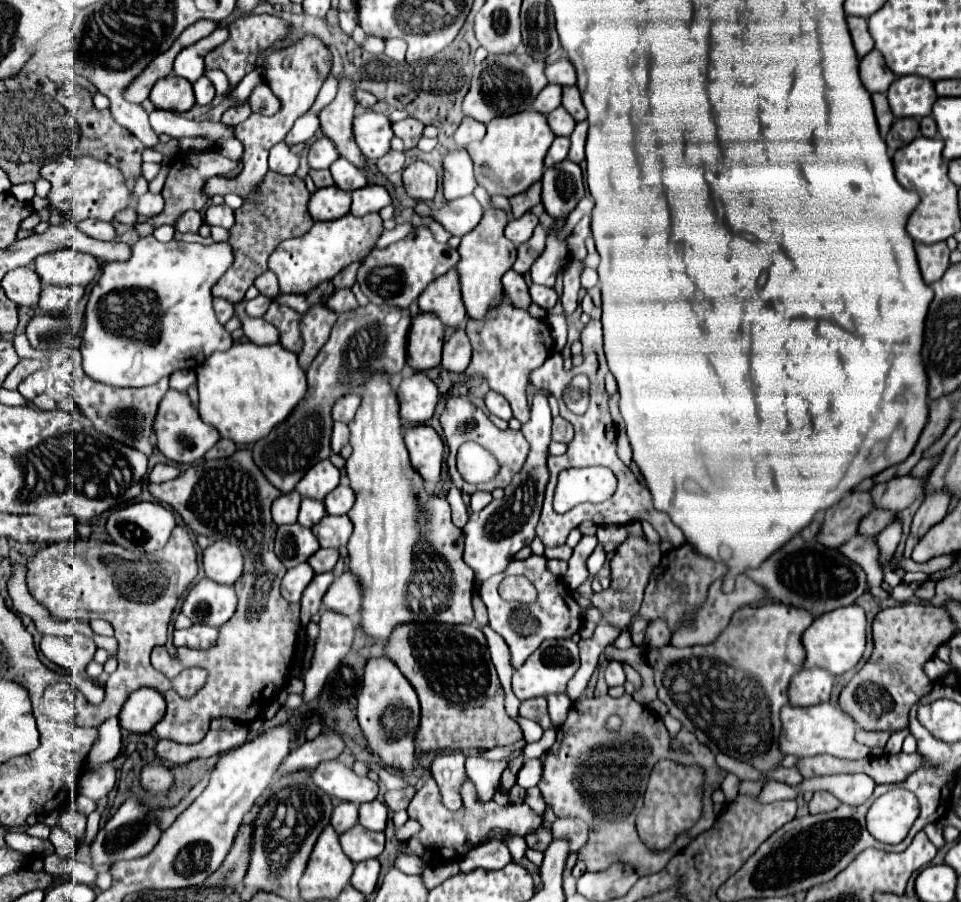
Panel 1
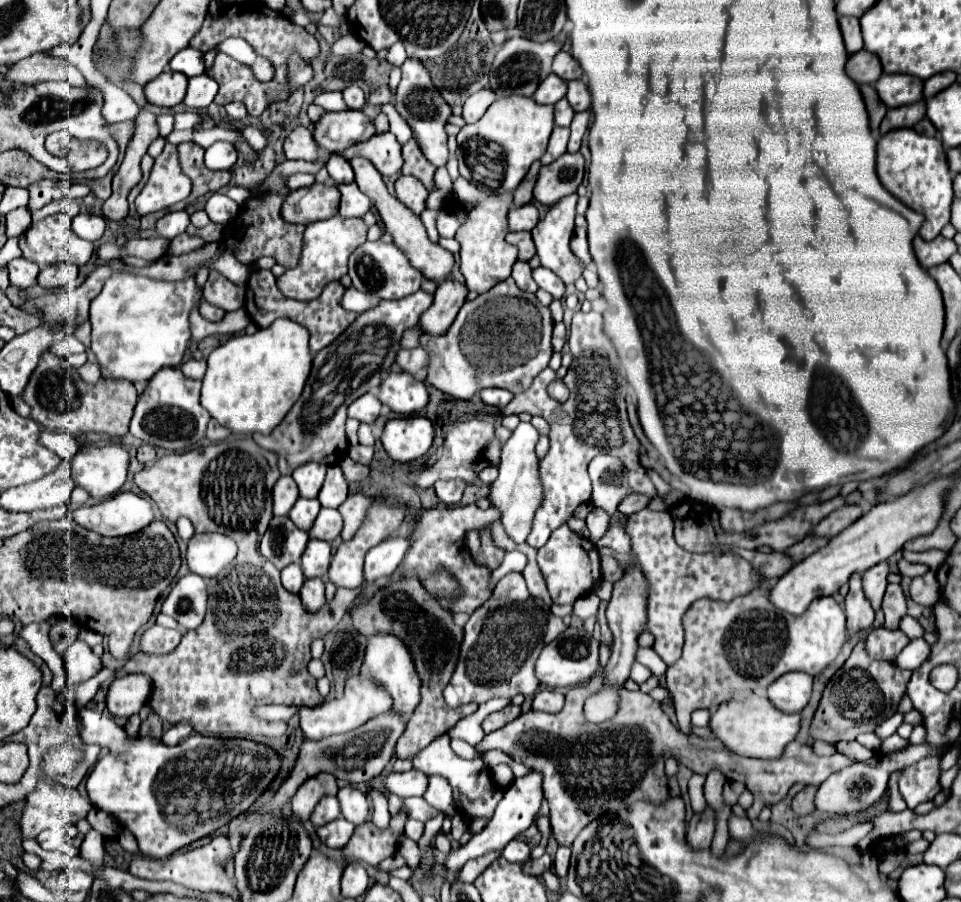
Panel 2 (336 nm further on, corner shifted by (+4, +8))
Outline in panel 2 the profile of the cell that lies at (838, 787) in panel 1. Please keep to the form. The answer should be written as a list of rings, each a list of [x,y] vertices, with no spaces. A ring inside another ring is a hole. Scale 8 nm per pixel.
[[[888,754],[876,766],[868,766],[868,764],[860,762],[850,768],[840,770],[840,772],[834,772],[818,786],[818,792],[814,798],[816,810],[826,816],[840,816],[840,814],[848,816],[848,814],[858,814],[858,812],[868,810],[872,804],[876,804],[884,796],[884,792],[888,788],[888,776],[894,770],[900,770],[902,766],[904,766],[904,762],[902,762],[900,754]]]

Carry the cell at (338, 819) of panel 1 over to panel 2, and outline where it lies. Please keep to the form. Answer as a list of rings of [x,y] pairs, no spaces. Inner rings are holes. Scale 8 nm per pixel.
[[[324,796],[320,800],[320,804],[314,808],[310,822],[314,828],[318,828],[318,826],[324,826],[324,824],[336,820],[338,816],[340,816],[340,806],[338,806],[336,796]]]

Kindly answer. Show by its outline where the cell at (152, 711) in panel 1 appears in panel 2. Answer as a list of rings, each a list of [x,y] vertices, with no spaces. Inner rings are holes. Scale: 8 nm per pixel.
[[[124,674],[114,678],[106,692],[106,708],[112,716],[130,718],[146,704],[150,690],[150,680],[144,674]]]

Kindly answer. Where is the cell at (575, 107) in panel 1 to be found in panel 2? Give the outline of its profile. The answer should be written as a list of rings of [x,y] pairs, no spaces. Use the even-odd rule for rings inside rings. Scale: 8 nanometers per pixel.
[[[570,80],[568,82],[566,98],[576,112],[582,112],[582,110],[590,108],[590,92],[588,92],[588,86],[582,80]]]

